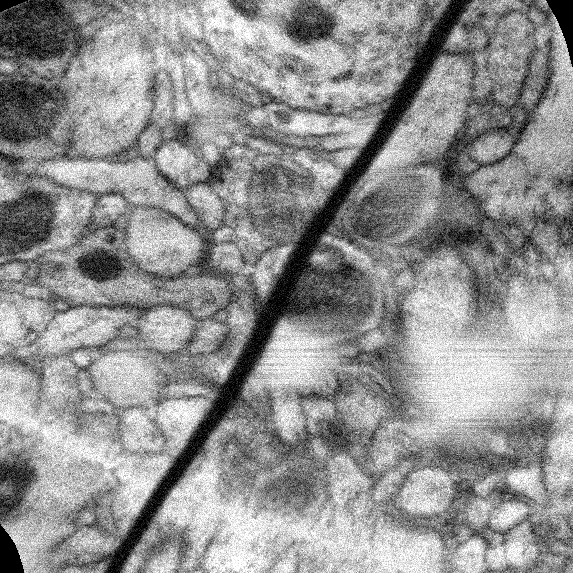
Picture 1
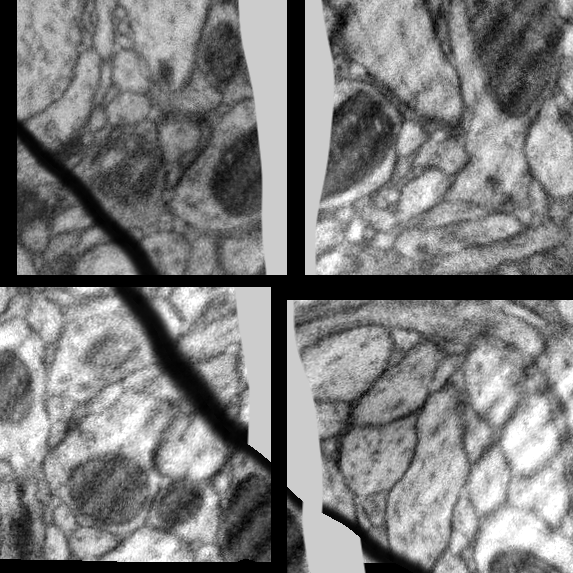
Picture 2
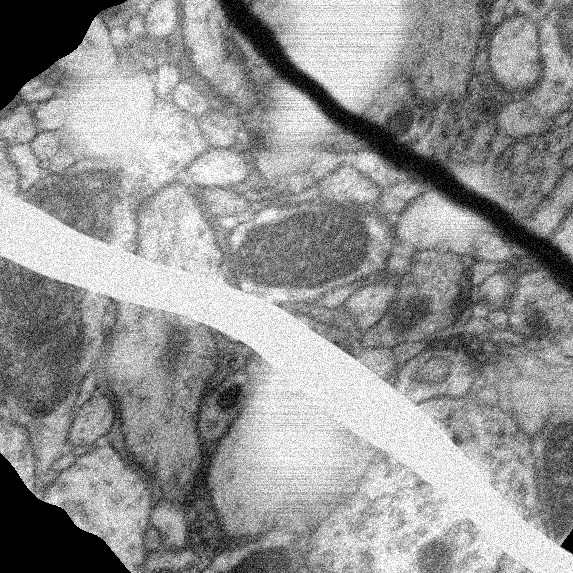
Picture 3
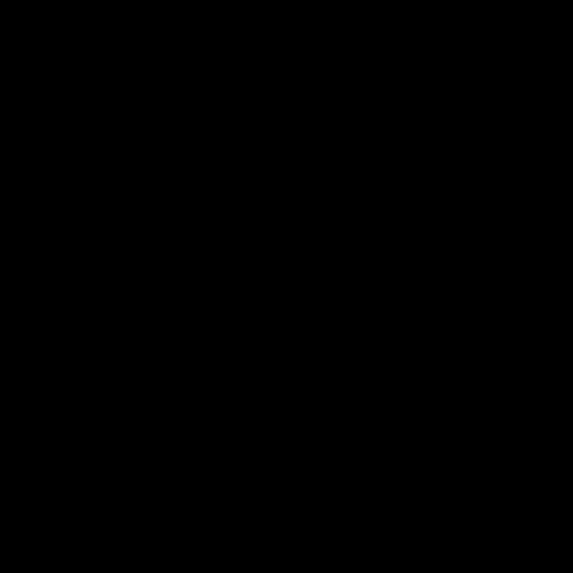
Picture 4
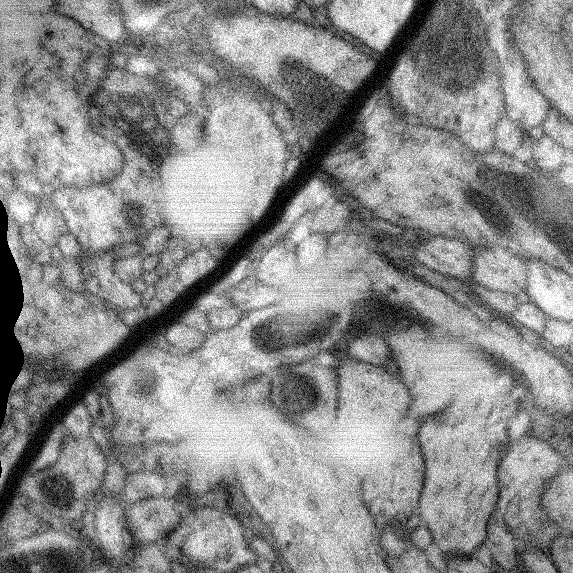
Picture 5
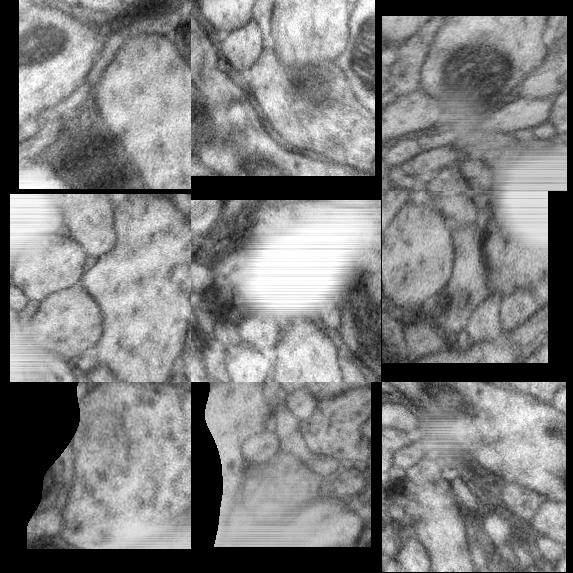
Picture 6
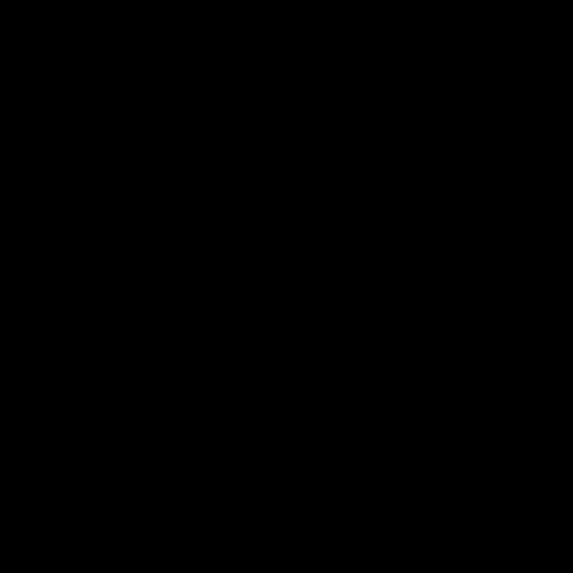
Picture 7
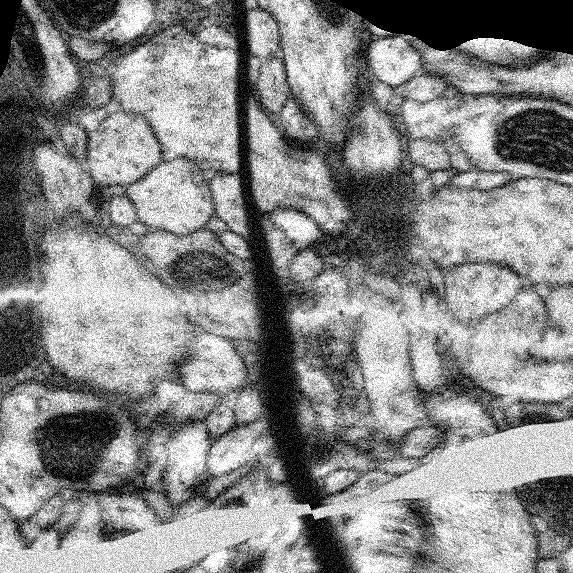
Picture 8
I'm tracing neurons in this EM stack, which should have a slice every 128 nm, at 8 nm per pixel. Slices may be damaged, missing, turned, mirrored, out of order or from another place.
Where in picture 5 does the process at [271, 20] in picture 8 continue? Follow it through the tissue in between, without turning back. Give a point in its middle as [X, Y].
[557, 293]

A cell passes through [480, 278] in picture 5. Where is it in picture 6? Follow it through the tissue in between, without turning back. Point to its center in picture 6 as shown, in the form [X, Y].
[560, 521]

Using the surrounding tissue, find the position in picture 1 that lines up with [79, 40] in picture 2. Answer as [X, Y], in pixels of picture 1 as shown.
[368, 108]

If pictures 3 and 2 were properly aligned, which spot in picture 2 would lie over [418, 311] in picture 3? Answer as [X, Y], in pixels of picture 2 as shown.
[113, 169]

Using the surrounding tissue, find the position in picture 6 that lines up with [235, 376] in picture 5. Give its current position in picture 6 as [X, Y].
[148, 33]

